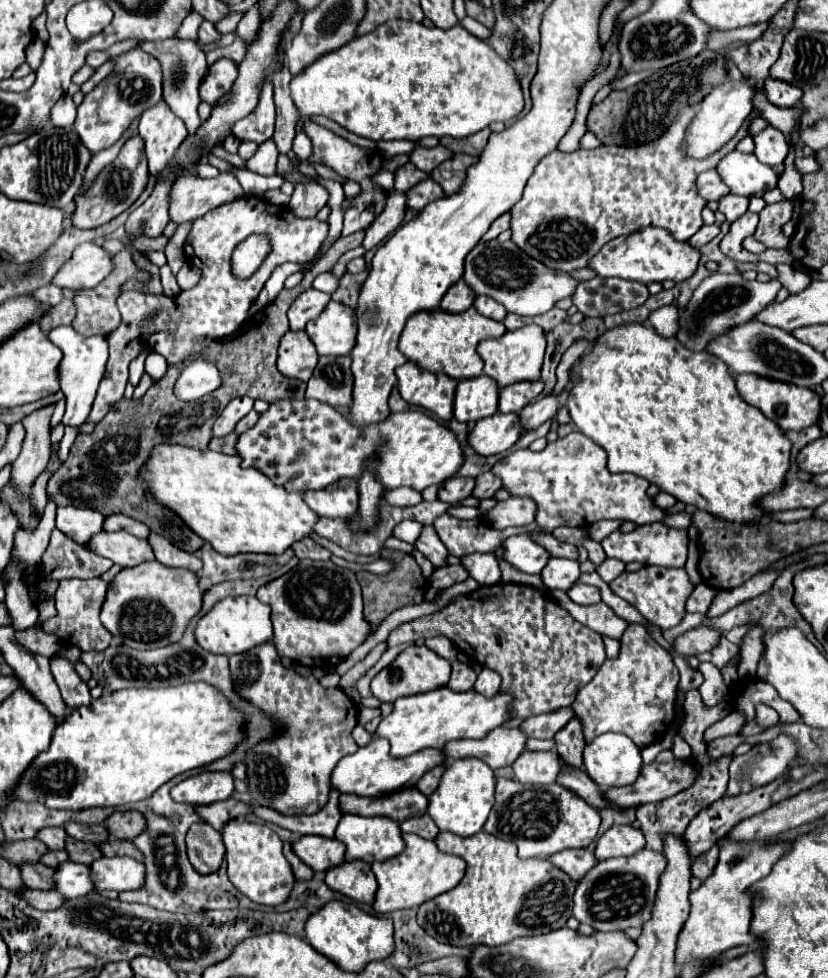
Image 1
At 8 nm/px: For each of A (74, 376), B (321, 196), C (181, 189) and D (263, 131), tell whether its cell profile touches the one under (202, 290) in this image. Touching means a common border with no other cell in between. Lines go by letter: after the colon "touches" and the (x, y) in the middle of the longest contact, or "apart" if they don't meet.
A: touches (101, 378)
B: touches (299, 216)
C: touches (218, 206)
D: apart

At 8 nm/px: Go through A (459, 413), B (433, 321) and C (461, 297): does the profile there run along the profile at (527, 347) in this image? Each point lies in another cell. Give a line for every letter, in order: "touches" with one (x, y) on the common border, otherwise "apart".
A: touches (492, 379)
B: touches (480, 355)
C: apart

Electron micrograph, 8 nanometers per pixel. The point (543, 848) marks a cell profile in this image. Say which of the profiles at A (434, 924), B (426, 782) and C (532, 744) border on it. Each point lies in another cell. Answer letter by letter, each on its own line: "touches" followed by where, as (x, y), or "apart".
A: touches (515, 846)
B: apart
C: apart

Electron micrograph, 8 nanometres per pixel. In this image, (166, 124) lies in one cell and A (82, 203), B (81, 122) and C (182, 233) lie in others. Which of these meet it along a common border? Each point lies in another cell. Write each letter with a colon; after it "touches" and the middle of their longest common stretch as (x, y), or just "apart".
A: touches (144, 152)
B: touches (150, 107)
C: apart

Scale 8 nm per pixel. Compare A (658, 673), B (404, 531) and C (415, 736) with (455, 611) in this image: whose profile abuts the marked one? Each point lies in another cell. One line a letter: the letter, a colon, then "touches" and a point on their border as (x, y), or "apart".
A: touches (587, 682)
B: apart
C: touches (512, 702)

